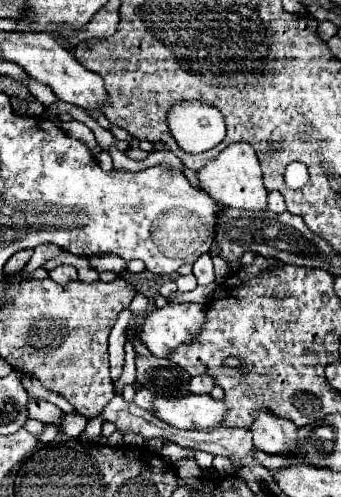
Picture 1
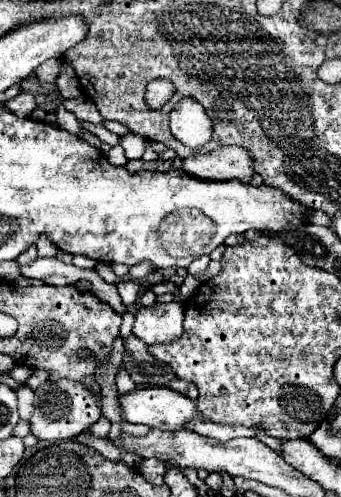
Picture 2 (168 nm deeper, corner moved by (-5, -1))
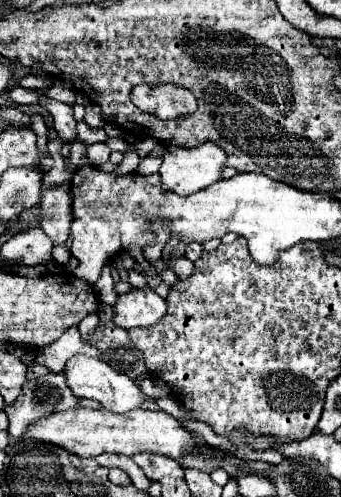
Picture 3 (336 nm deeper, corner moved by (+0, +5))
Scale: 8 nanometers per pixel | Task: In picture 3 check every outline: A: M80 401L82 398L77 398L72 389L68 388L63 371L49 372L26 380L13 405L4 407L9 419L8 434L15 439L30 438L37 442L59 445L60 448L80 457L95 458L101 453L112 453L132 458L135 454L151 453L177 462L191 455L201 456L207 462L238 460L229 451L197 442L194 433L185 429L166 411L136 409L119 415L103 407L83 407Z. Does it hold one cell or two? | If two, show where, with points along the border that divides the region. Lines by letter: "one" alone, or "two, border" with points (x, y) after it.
A: two, border (82, 406), (59, 410), (40, 417), (27, 429), (26, 437)

